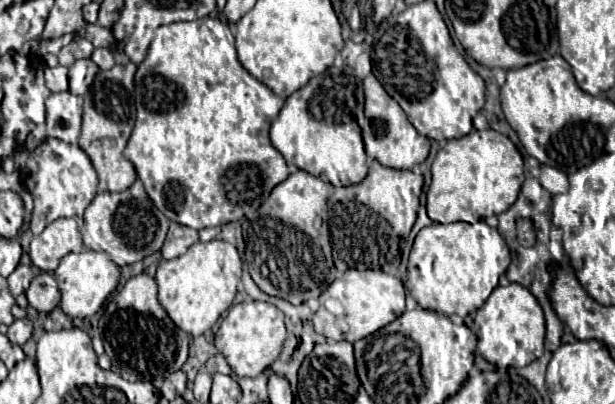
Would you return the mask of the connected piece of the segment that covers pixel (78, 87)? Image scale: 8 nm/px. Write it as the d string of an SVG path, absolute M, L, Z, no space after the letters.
M88 59L74 63L70 67L70 91L76 95L82 95L84 91L88 91L90 71L94 71L94 69L98 69L98 65L94 61L88 61Z

